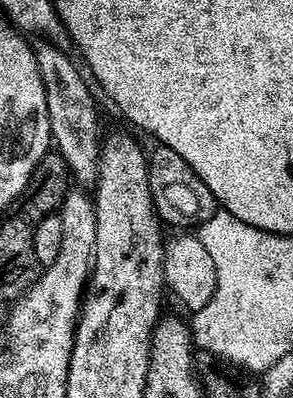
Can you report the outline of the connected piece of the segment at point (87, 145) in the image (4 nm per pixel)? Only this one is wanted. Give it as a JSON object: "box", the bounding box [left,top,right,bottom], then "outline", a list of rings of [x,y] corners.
{"box":[33,39,100,180],"outline":[[[39,39],[33,45],[34,57],[38,69],[42,71],[42,80],[46,84],[46,101],[50,111],[50,135],[57,155],[71,168],[74,176],[86,174],[94,180],[99,175],[100,151],[97,148],[97,107],[86,96],[84,78],[79,65],[74,64],[66,54],[59,54],[47,40]]]}

